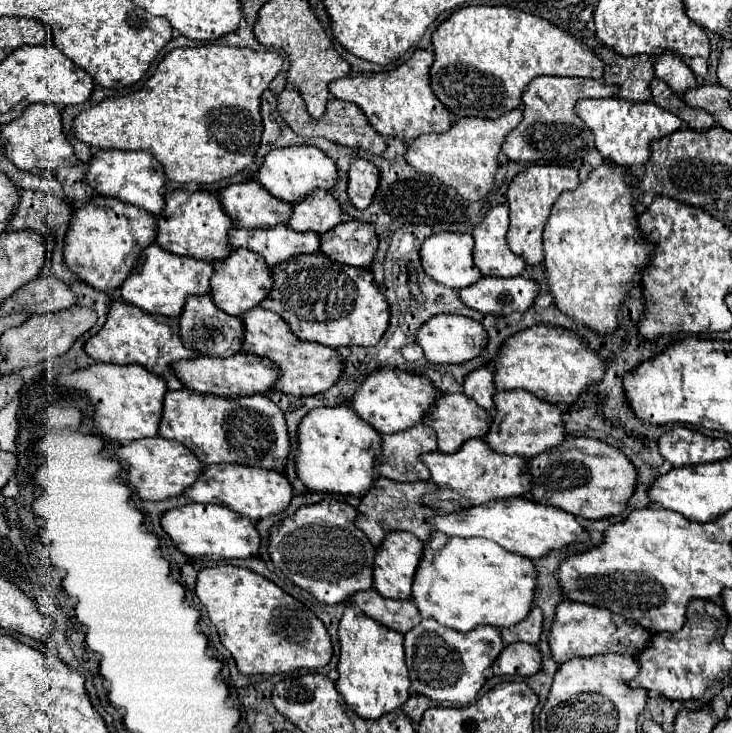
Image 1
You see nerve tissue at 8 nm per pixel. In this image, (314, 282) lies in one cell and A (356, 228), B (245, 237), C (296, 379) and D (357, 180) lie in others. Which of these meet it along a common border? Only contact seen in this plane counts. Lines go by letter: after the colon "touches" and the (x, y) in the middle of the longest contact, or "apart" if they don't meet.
A: touches (342, 262)
B: touches (294, 256)
C: touches (291, 331)
D: apart

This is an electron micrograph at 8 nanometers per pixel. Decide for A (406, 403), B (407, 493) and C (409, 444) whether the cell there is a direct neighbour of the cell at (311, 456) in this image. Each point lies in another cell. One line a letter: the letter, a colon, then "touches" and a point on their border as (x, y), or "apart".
A: touches (364, 419)
B: touches (370, 488)
C: touches (378, 456)

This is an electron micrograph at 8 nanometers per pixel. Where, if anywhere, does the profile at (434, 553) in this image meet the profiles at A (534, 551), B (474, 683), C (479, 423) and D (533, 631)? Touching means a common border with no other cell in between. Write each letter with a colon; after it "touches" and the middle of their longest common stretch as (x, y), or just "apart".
A: touches (486, 539)
B: touches (457, 629)
C: apart
D: touches (519, 621)

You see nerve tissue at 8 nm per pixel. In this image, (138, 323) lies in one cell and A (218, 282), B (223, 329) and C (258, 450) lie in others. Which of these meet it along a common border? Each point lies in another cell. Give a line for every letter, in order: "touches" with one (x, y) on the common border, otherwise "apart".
A: apart
B: touches (182, 340)
C: touches (175, 389)

